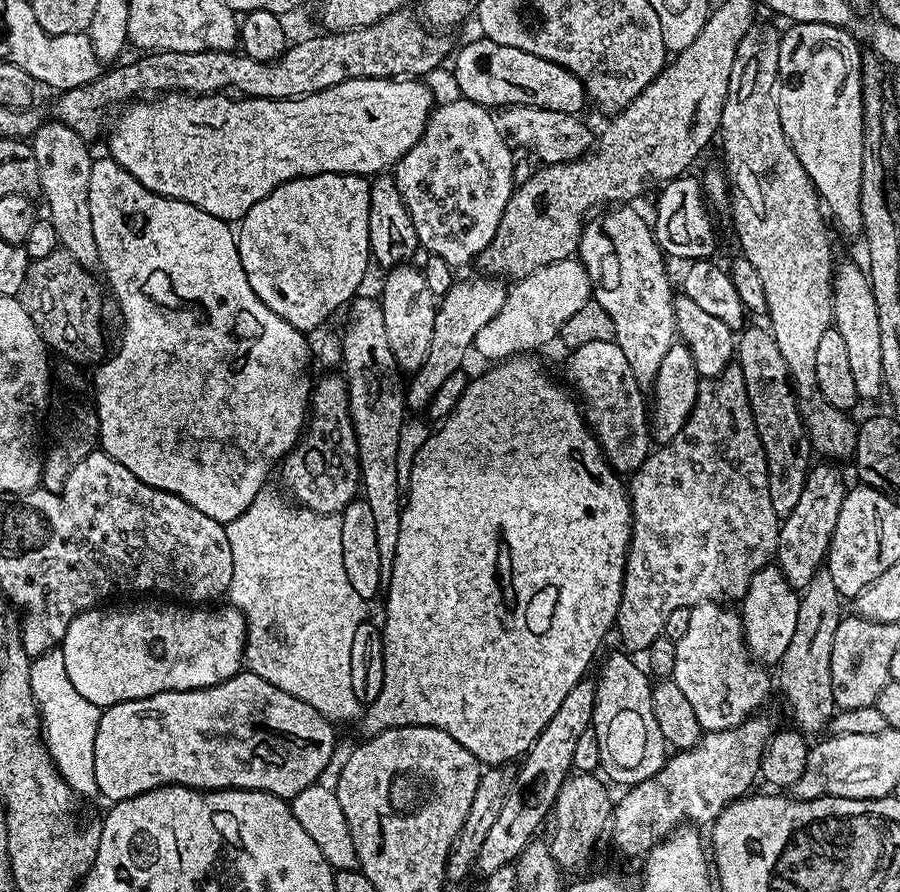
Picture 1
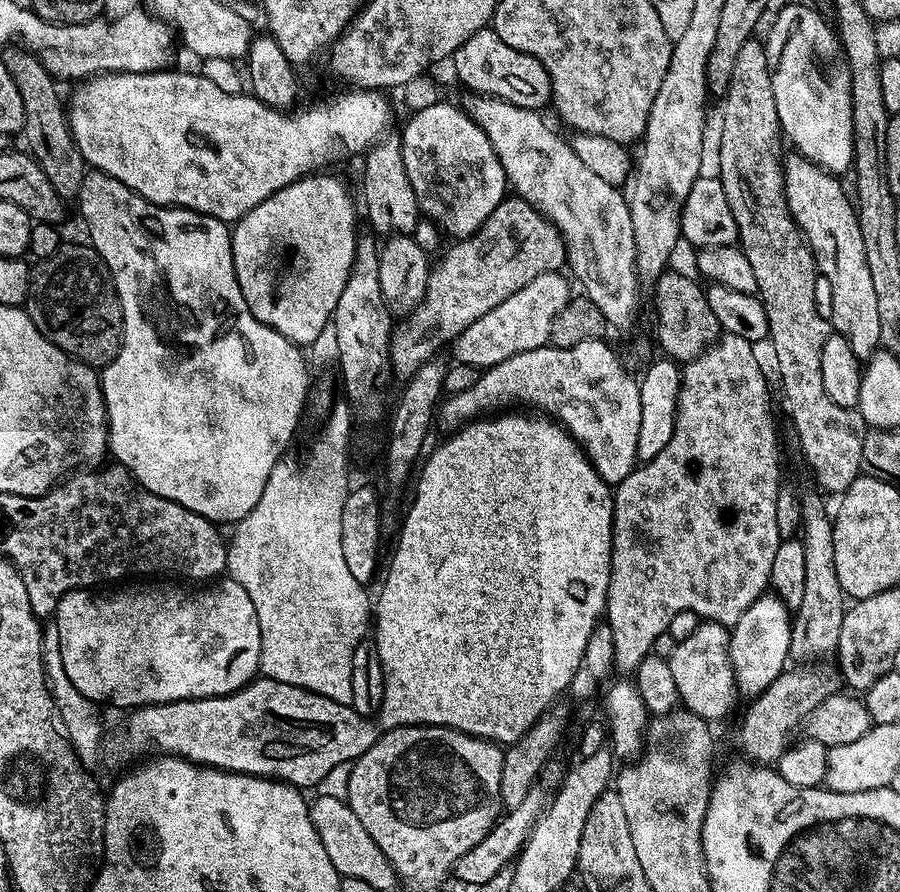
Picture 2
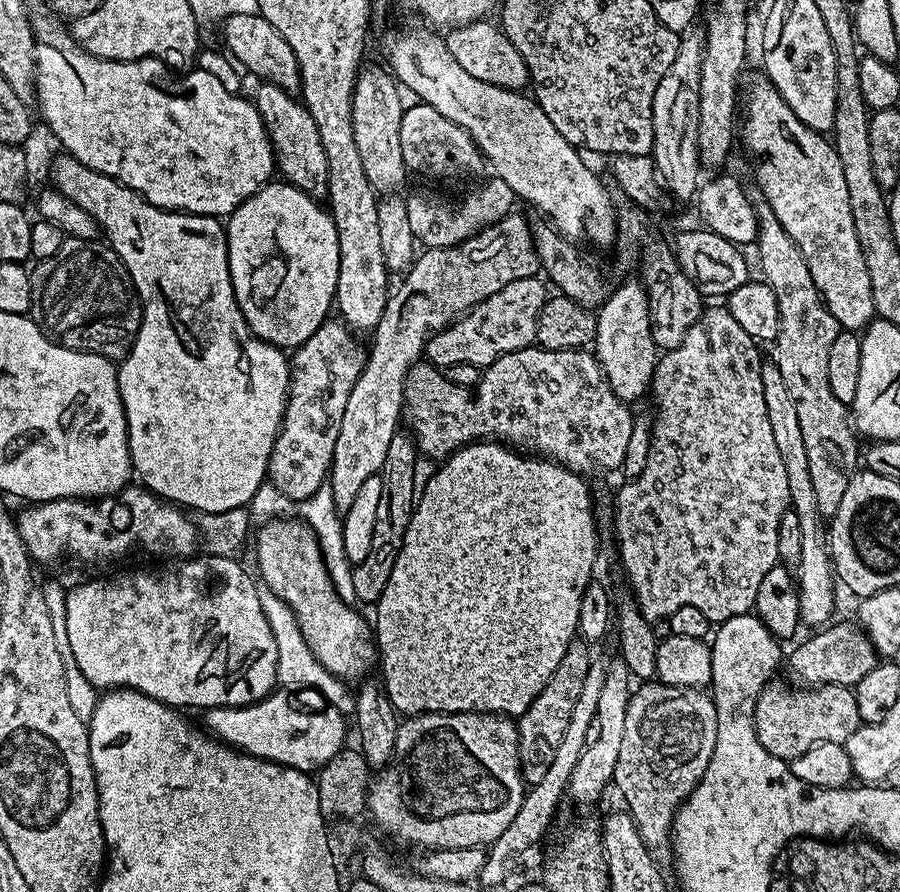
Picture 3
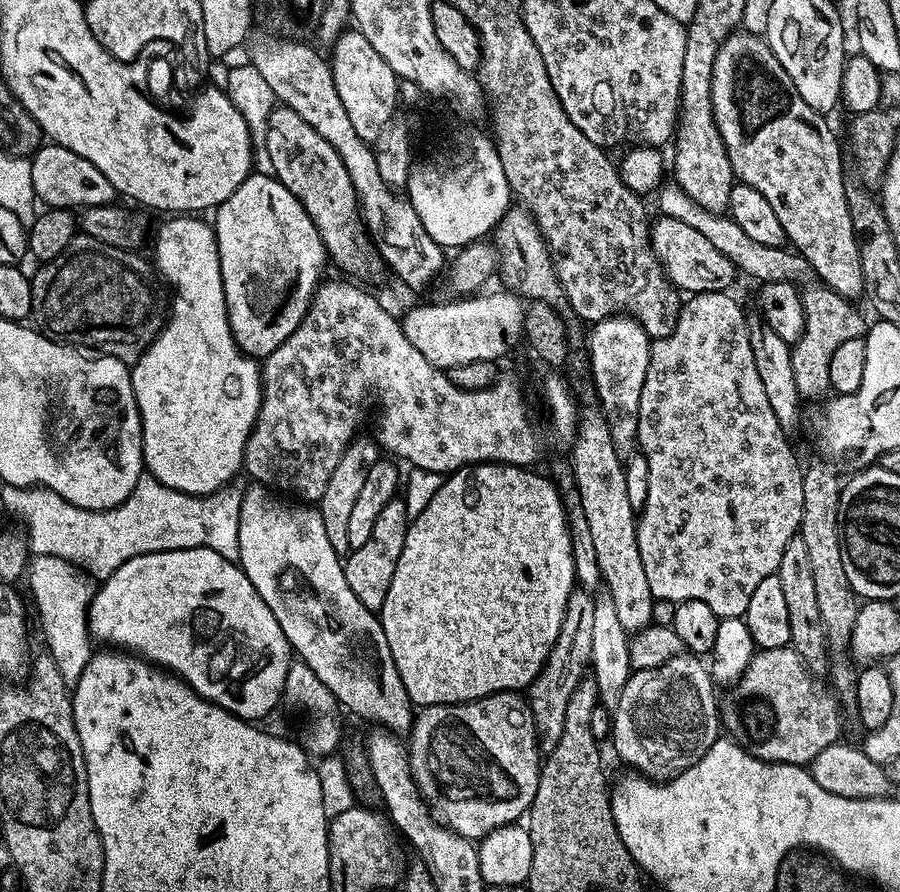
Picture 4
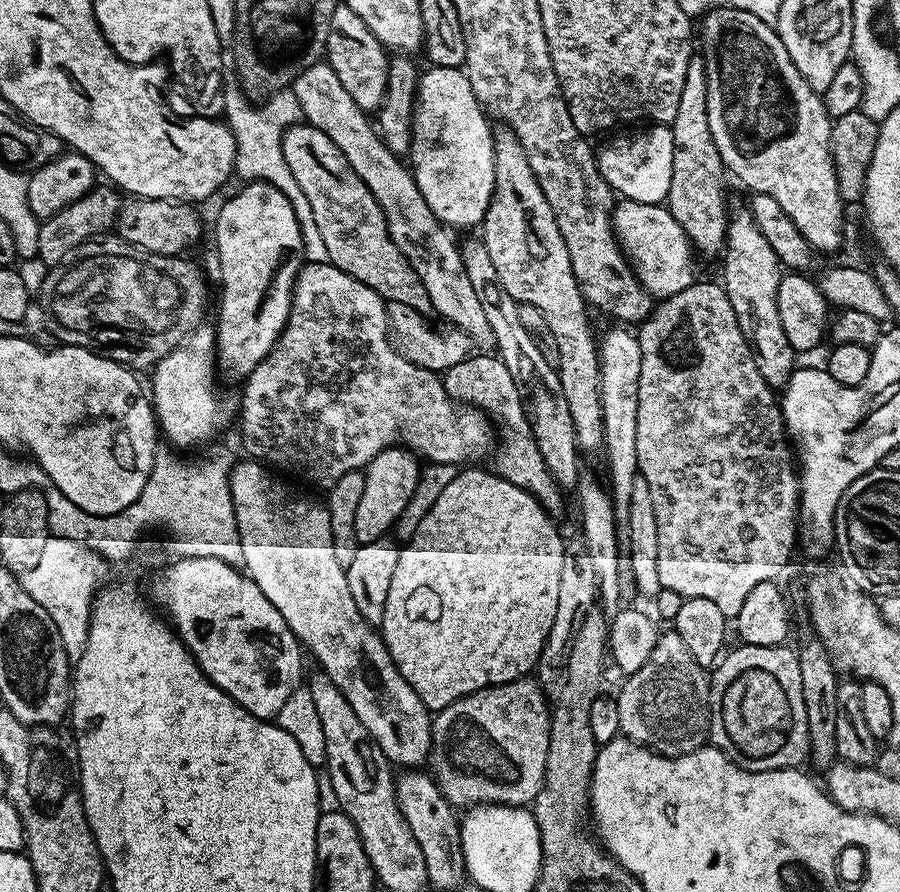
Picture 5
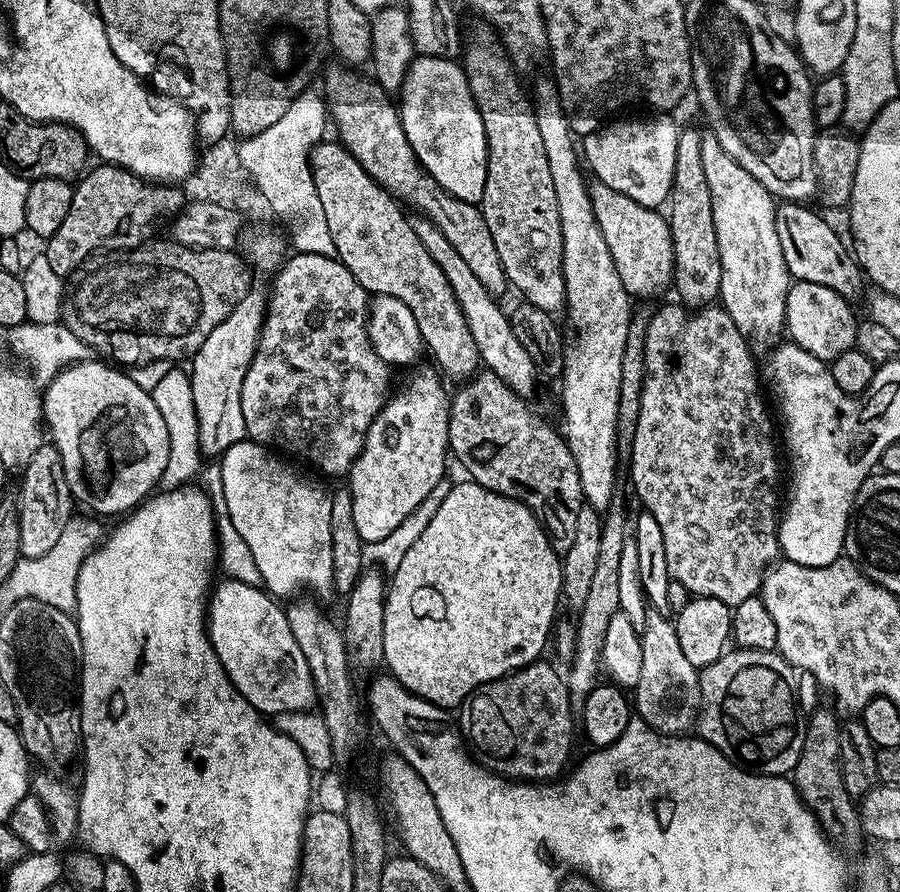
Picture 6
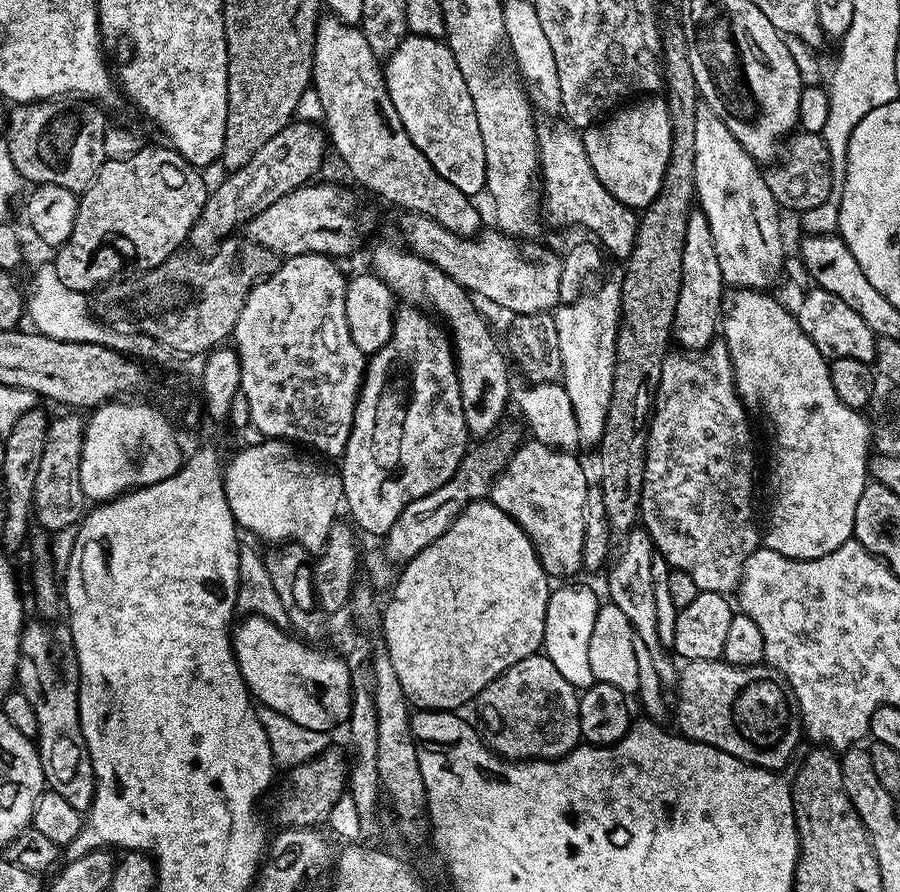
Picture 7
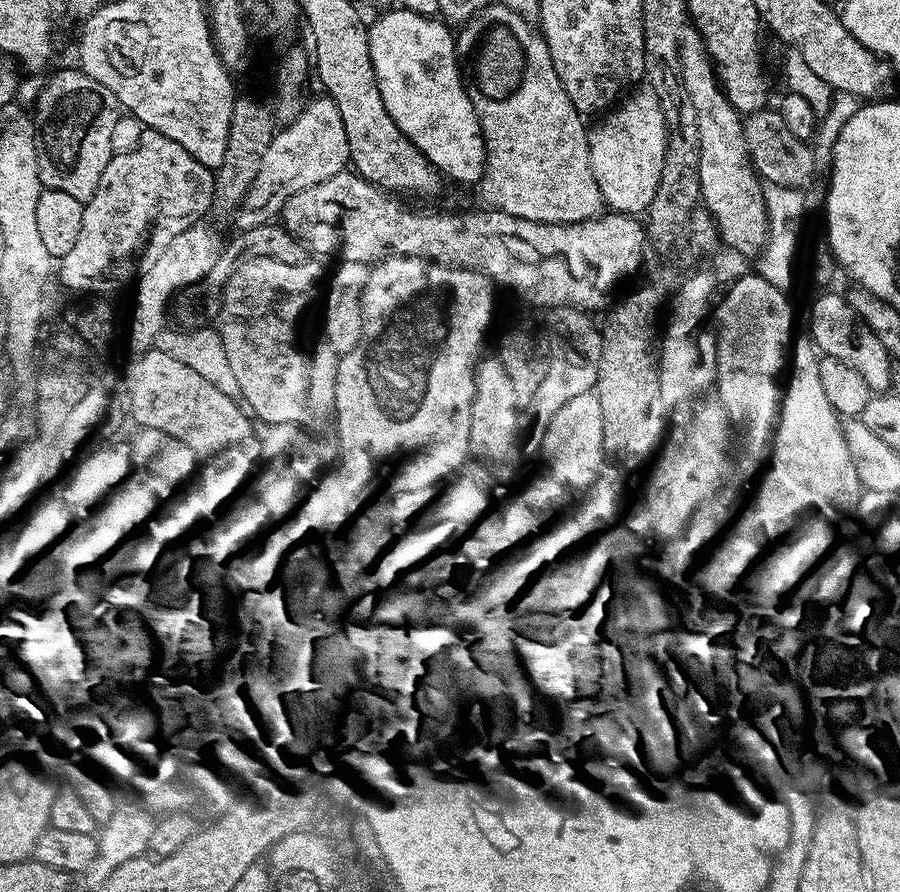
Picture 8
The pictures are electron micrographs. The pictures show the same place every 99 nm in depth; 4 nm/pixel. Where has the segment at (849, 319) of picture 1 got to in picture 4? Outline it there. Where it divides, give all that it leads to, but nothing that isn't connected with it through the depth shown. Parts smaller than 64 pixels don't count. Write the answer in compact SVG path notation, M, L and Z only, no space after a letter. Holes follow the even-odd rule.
M747 30L731 32L724 39L718 58L714 60L712 101L714 122L718 122L718 134L722 134L722 142L726 142L733 177L758 190L758 194L770 202L774 214L778 214L787 243L810 262L819 283L847 300L863 297L862 262L858 258L850 210L846 210L846 173L844 160L840 157L840 144L831 126L824 121L827 119L802 102L798 90L794 90L790 82L790 74L782 70L767 40Z

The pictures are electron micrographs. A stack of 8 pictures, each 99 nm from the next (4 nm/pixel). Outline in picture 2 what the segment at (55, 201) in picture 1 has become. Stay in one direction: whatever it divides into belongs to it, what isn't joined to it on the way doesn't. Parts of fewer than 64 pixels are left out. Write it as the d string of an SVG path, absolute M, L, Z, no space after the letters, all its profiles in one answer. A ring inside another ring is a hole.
M9 46L3 49L2 62L6 66L6 70L10 70L10 74L14 78L14 86L18 86L18 90L22 94L22 106L24 107L24 130L22 136L23 139L28 139L27 151L35 156L46 174L46 178L50 178L50 186L54 186L54 190L58 195L65 198L71 198L71 196L72 198L79 197L86 165L72 137L72 127L68 125L65 101L63 99L60 101L60 96L56 93L57 81L40 65L40 59L23 47Z

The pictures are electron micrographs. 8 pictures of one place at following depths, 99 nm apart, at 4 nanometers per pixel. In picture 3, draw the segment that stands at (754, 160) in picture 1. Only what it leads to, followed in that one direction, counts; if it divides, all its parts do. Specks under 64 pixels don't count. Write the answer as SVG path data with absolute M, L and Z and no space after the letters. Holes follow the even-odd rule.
M757 203L756 217L760 234L756 237L754 248L760 251L760 268L764 271L762 279L774 290L780 314L780 333L774 341L774 363L778 370L782 370L786 390L790 398L794 398L794 406L798 409L798 423L802 425L806 459L810 462L810 482L814 482L818 510L821 517L831 518L838 510L846 495L846 486L850 486L850 478L857 472L862 460L861 441L849 405L838 402L830 391L830 346L834 346L834 338L838 338L842 329L814 286L806 258L802 258L790 234L782 230L774 210L768 203Z

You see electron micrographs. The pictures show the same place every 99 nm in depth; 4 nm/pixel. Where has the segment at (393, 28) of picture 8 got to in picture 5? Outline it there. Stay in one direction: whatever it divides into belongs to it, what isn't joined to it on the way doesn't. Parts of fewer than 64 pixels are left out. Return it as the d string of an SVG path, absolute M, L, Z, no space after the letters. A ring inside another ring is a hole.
M435 66L427 69L429 72L421 71L416 82L416 105L412 111L412 147L410 149L410 171L412 177L416 179L418 190L422 190L422 198L426 198L426 206L434 210L434 214L440 220L441 224L449 229L472 228L483 225L484 215L490 206L490 198L494 194L494 135L493 125L488 125L489 117L483 108L480 107L478 98L468 81L468 73L458 68L437 68Z

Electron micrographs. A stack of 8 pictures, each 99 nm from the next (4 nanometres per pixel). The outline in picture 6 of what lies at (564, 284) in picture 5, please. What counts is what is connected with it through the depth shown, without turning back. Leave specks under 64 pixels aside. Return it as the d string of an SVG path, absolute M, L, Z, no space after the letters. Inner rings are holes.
M491 31L484 32L481 36L476 36L472 41L467 41L466 47L462 52L462 67L464 76L468 79L470 94L478 106L478 114L482 114L482 126L486 130L486 146L488 147L488 165L486 166L486 190L482 194L478 205L480 213L486 218L486 227L490 229L490 235L494 237L494 246L498 249L498 258L502 262L502 270L506 274L509 285L513 289L517 288L521 292L523 299L527 303L538 306L538 310L556 314L560 308L565 307L564 302L564 275L562 274L562 218L558 218L558 194L554 194L554 178L550 175L550 162L546 162L546 146L542 146L542 134L538 130L536 113L533 105L524 97L524 92L520 89L520 80L516 77L517 69L513 61L506 55L499 39Z

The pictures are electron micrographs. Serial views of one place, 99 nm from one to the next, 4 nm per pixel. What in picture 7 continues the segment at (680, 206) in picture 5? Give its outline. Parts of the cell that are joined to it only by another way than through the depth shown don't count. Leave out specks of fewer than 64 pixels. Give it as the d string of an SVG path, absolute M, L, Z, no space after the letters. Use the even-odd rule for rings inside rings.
M693 210L686 222L686 244L682 246L682 282L683 288L678 290L678 306L674 310L672 334L677 344L684 350L703 350L717 339L718 329L722 324L722 309L724 307L724 294L726 285L722 278L722 266L718 266L718 254L714 251L714 234L710 234L710 222L706 214Z

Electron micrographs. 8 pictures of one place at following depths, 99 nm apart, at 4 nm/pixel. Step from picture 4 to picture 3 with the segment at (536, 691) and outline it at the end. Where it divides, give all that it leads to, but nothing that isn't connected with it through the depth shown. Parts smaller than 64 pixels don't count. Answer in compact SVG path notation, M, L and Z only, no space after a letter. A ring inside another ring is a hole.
M574 642L568 647L566 658L560 663L560 669L552 675L550 682L530 702L530 706L518 717L518 754L520 755L520 774L525 785L531 786L542 781L553 759L557 757L558 746L565 737L566 726L570 724L570 714L582 694L582 686L586 686L586 674L590 667L588 661L589 645L584 642Z

